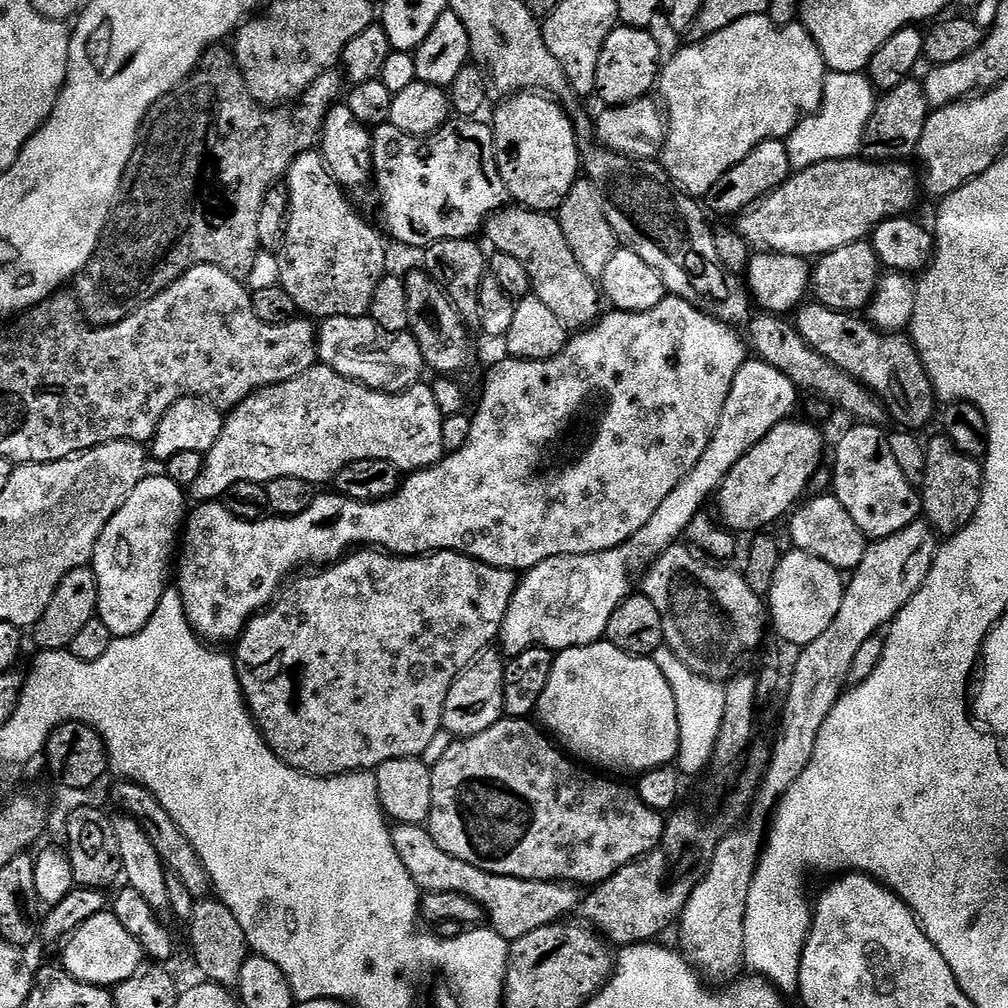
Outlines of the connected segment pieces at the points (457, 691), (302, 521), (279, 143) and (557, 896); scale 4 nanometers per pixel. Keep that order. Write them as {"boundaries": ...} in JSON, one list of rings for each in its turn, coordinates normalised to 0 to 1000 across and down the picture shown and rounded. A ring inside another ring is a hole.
{"boundaries":[[[[485,641],[456,666],[442,688],[442,700],[438,700],[437,720],[439,725],[449,732],[473,730],[478,728],[478,724],[486,724],[486,720],[501,713],[498,692],[498,677],[502,677],[501,658],[501,652],[491,642]]],[[[660,293],[659,298],[653,300],[653,304],[649,304],[649,308],[641,308],[640,310],[613,310],[603,308],[596,313],[595,316],[587,324],[572,328],[564,336],[563,343],[550,355],[546,355],[545,357],[509,357],[507,355],[499,355],[500,357],[494,358],[485,367],[484,374],[480,377],[480,390],[477,391],[476,402],[473,403],[472,409],[470,408],[470,412],[468,413],[468,422],[466,423],[466,431],[462,435],[462,442],[458,442],[452,448],[443,449],[440,455],[436,456],[431,462],[421,464],[417,468],[402,471],[397,477],[397,485],[390,492],[384,492],[378,496],[348,496],[336,490],[328,490],[329,492],[314,491],[311,495],[308,506],[300,506],[300,510],[296,510],[295,512],[270,512],[269,514],[263,514],[261,516],[232,514],[232,510],[228,510],[228,506],[224,506],[224,502],[220,498],[195,499],[193,501],[194,505],[191,508],[189,505],[186,509],[185,519],[181,525],[181,539],[177,544],[177,559],[173,563],[173,581],[179,586],[181,601],[183,602],[185,613],[188,617],[188,621],[193,625],[194,630],[199,635],[209,637],[211,640],[222,641],[225,635],[227,637],[233,636],[238,628],[242,626],[242,622],[246,619],[246,616],[254,608],[261,607],[274,594],[275,587],[278,586],[283,576],[287,574],[288,569],[295,566],[293,563],[297,560],[306,560],[302,562],[325,562],[338,555],[342,550],[350,547],[354,542],[376,542],[380,547],[391,552],[420,552],[430,548],[459,548],[460,551],[468,552],[470,555],[479,558],[479,560],[485,560],[491,563],[507,563],[509,565],[523,565],[551,552],[580,552],[581,550],[600,548],[606,544],[615,543],[626,532],[633,530],[633,526],[637,526],[637,522],[641,522],[641,518],[645,518],[645,514],[649,514],[649,506],[653,506],[653,502],[657,502],[657,497],[661,495],[661,490],[665,490],[665,486],[669,486],[669,482],[673,482],[673,478],[677,478],[677,474],[681,474],[685,470],[685,466],[688,466],[688,462],[692,462],[692,454],[696,454],[696,450],[700,450],[700,442],[704,438],[708,427],[712,427],[712,415],[716,415],[716,407],[720,403],[720,395],[724,391],[724,383],[728,379],[728,371],[732,371],[732,367],[738,362],[740,356],[739,338],[736,336],[735,330],[733,333],[730,329],[733,328],[727,327],[723,322],[715,320],[714,317],[710,317],[706,313],[702,313],[696,308],[689,306],[685,300],[681,300],[672,294]]],[[[222,46],[207,48],[198,63],[194,64],[194,68],[169,93],[157,97],[157,101],[153,101],[153,105],[139,122],[139,136],[135,139],[135,148],[123,170],[123,176],[119,182],[119,192],[115,195],[114,202],[111,203],[110,212],[107,213],[107,222],[103,225],[99,243],[96,244],[87,263],[75,273],[73,279],[73,285],[75,285],[73,293],[75,299],[79,301],[79,308],[83,311],[84,317],[96,325],[104,325],[110,321],[121,319],[133,308],[137,308],[142,302],[149,300],[157,292],[161,292],[161,288],[165,288],[178,274],[185,272],[192,264],[216,264],[231,272],[247,270],[252,264],[252,256],[260,249],[260,242],[258,242],[260,219],[256,216],[260,200],[264,196],[265,190],[273,188],[285,176],[286,166],[301,151],[309,151],[316,144],[317,135],[321,131],[323,113],[338,98],[337,86],[340,83],[343,83],[342,76],[336,70],[330,69],[312,77],[309,85],[289,105],[263,106],[246,92],[238,66],[234,63],[233,55],[227,49],[225,52]]],[[[393,817],[389,821],[389,834],[391,843],[395,843],[395,851],[399,851],[399,859],[407,863],[407,871],[416,879],[418,886],[431,883],[446,883],[446,887],[462,887],[470,891],[480,900],[483,916],[495,927],[499,933],[505,935],[514,931],[522,931],[526,923],[538,923],[538,919],[557,916],[558,911],[572,904],[577,892],[577,885],[570,877],[562,877],[554,873],[519,873],[518,871],[506,871],[498,867],[486,867],[474,859],[466,859],[466,855],[458,855],[458,851],[450,851],[450,847],[442,847],[435,835],[425,826],[420,817]]]]}

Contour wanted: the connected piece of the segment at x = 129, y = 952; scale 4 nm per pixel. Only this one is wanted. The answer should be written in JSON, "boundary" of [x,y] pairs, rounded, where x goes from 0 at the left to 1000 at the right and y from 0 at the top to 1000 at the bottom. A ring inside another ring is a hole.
{"boundary":[[[104,903],[93,907],[77,923],[63,934],[63,963],[70,966],[74,972],[80,972],[86,976],[97,976],[100,978],[114,978],[125,974],[144,955],[145,949],[141,938],[121,923],[121,915],[112,909],[110,904]]]}

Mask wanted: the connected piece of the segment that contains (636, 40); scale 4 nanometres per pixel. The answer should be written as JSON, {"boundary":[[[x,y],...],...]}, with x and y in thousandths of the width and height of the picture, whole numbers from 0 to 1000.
{"boundary":[[[612,26],[601,38],[597,46],[597,54],[593,54],[593,77],[591,78],[590,98],[596,99],[596,104],[612,107],[618,103],[624,103],[630,99],[640,98],[643,91],[652,86],[657,70],[657,59],[655,60],[655,44],[647,37],[648,33],[642,28],[620,28]]]}

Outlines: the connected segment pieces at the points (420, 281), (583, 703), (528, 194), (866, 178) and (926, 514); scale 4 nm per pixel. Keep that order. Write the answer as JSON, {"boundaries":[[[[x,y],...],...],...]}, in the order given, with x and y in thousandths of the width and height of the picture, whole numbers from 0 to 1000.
{"boundaries":[[[[420,268],[409,270],[400,275],[403,284],[403,308],[407,308],[405,328],[415,339],[415,347],[419,347],[419,355],[426,366],[429,365],[440,375],[448,375],[464,361],[468,353],[468,345],[464,342],[465,322],[460,320],[454,308],[446,300],[446,296]]],[[[602,637],[563,643],[552,651],[546,677],[542,677],[542,686],[531,709],[536,710],[535,717],[551,731],[564,751],[580,754],[575,756],[603,768],[644,766],[647,762],[666,759],[675,748],[673,700],[669,696],[669,685],[665,685],[665,677],[661,677],[661,669],[657,669],[644,652],[626,651]]],[[[517,89],[511,95],[497,98],[495,102],[486,118],[486,126],[494,173],[498,173],[498,181],[505,195],[517,206],[551,211],[558,204],[562,192],[565,192],[565,185],[571,183],[577,171],[577,156],[571,140],[568,116],[551,98],[532,89]]],[[[846,157],[843,159],[820,159],[819,161],[812,161],[795,171],[787,170],[779,183],[772,185],[765,192],[757,194],[751,202],[734,211],[732,215],[732,228],[736,232],[736,236],[742,241],[743,246],[747,248],[775,250],[781,254],[796,254],[799,256],[818,254],[827,248],[831,248],[831,244],[843,244],[847,240],[864,235],[865,229],[875,220],[906,209],[904,206],[909,202],[909,187],[911,190],[911,171],[908,166],[905,168],[903,164],[904,162],[901,161],[866,161],[856,157]]],[[[930,431],[919,440],[919,466],[912,485],[916,515],[934,533],[947,532],[966,514],[976,485],[976,466],[973,457],[954,450],[942,439],[940,434]]]]}

